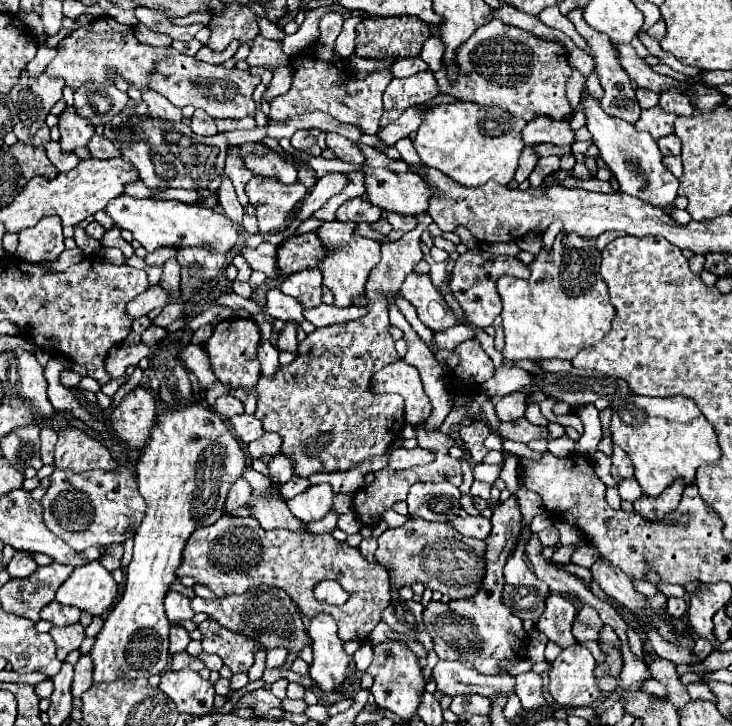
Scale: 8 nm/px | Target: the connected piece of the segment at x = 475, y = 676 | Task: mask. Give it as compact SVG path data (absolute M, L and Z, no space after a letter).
M438 661L434 667L434 679L438 691L444 695L480 693L484 697L496 693L514 693L514 677L510 675L482 675L466 661Z

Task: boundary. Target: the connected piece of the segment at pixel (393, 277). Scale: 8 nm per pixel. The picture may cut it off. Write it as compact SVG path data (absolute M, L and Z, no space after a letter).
M420 213L418 227L410 233L404 233L402 239L394 243L382 245L382 259L372 269L366 293L368 293L368 315L356 321L338 323L330 327L316 329L310 333L298 347L298 357L286 365L278 367L278 371L272 377L262 377L256 385L258 391L258 409L256 417L262 421L264 431L276 431L282 439L282 453L290 455L296 461L294 473L300 477L308 477L316 471L330 473L330 471L346 471L356 463L362 463L364 459L372 455L384 455L386 449L392 445L392 441L400 435L404 427L404 399L400 395L376 395L370 389L372 375L390 363L396 363L400 357L394 349L394 339L388 333L390 321L388 321L388 301L384 299L384 291L394 293L404 283L406 275L412 273L414 263L422 259L420 251L420 235L422 231L432 223L432 217L428 213Z

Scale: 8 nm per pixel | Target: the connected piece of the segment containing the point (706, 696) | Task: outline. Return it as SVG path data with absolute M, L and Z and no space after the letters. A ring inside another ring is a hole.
M702 681L690 683L686 689L688 689L688 693L690 693L690 697L692 697L692 699L702 699L702 701L712 701L712 703L716 703L714 693L712 693L712 691L710 691L710 687L708 687L708 685L704 685Z

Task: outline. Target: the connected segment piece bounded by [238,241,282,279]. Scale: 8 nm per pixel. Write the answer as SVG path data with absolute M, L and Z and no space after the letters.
M262 241L256 249L250 249L246 243L242 243L242 247L238 249L238 253L246 259L246 263L254 269L254 271L262 271L272 279L280 279L282 275L278 273L274 261L276 261L276 247Z

